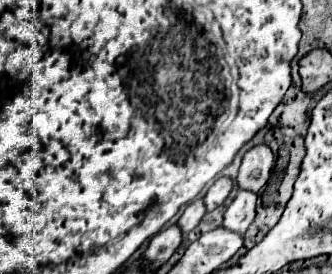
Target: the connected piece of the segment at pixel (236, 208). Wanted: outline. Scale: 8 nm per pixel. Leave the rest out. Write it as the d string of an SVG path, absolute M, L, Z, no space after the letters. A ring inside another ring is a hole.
M239 190L235 200L231 202L231 206L225 212L223 226L233 230L233 232L245 234L245 230L249 228L249 224L255 218L255 204L257 204L257 194L255 192Z

